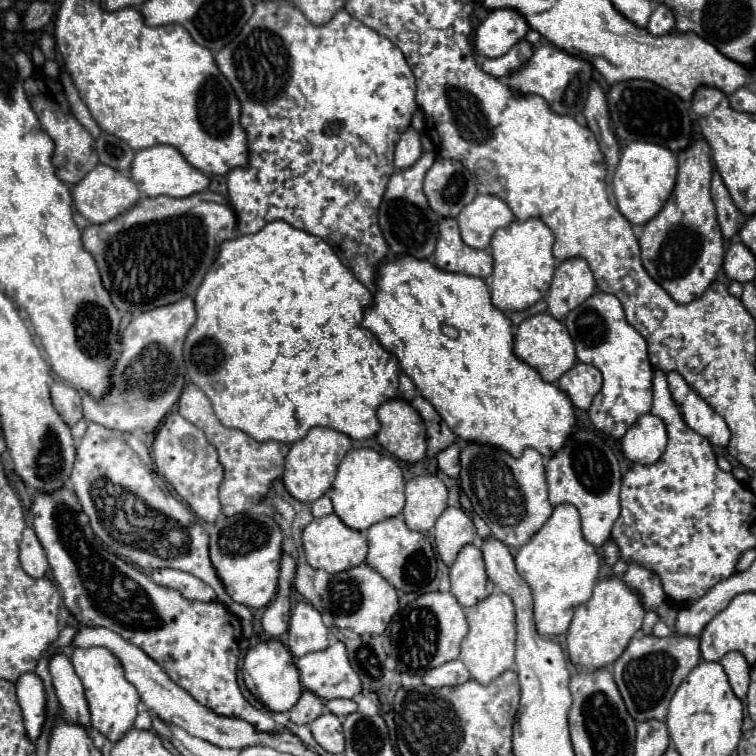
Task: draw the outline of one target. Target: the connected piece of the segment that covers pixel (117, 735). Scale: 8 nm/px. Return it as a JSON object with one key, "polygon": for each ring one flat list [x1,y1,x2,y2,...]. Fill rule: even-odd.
{"polygon":[[76,647,72,653,72,665,84,685,84,693,90,707,92,729,100,731,112,743,120,741,124,733,132,729,136,719,136,707,140,703,140,695,136,687,128,683,120,659,116,659,116,655,106,647,88,647,88,649]]}

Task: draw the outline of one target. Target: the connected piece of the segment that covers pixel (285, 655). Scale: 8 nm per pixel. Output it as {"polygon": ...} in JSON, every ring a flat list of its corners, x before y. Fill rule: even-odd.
{"polygon":[[272,639,268,643,258,643,258,645,250,647,250,651,244,657,242,675,244,675,246,687,248,687,248,677,252,679,252,683,258,689,258,697,268,711,290,711,296,705,296,701,300,699,302,685,300,685,298,669,294,665,294,659,292,659,290,651,278,639]]}

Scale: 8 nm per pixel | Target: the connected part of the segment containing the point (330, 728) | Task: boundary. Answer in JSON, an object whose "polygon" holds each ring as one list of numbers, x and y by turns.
{"polygon":[[324,713,316,721,310,723,310,731,316,739,316,743,326,749,328,753,342,753,344,751,344,735,342,735,342,723,336,715]]}

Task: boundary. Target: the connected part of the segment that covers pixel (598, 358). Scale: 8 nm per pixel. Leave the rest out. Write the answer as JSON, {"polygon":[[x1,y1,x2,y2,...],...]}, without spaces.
{"polygon":[[594,293,564,319,576,345,576,357,590,363,604,375,604,385,588,409,592,425,614,439,622,439,632,423,652,407,652,365,648,361,644,337,626,323,620,301,608,293]]}

